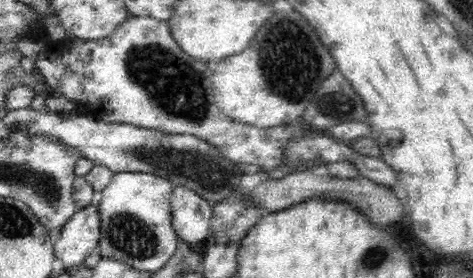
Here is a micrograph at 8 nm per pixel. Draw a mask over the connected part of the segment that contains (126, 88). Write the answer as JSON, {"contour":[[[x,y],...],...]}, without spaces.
{"contour":[[[132,16],[120,24],[108,40],[65,38],[38,52],[33,59],[35,67],[51,92],[86,106],[92,117],[106,123],[124,123],[167,134],[195,135],[215,146],[223,158],[242,165],[258,165],[260,171],[272,171],[282,163],[288,137],[300,135],[298,123],[259,128],[231,120],[220,111],[213,95],[213,65],[186,54],[174,40],[168,20]]]}

